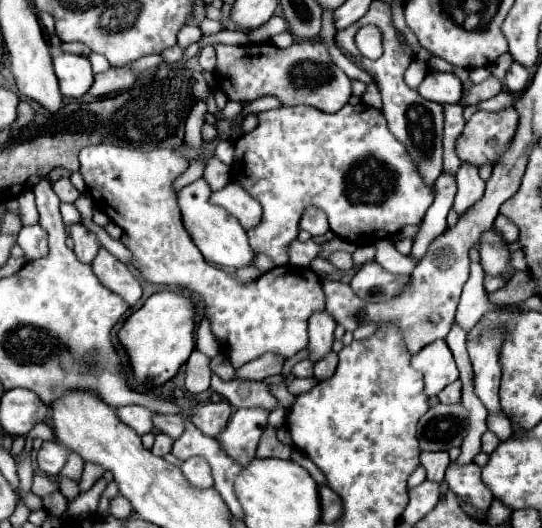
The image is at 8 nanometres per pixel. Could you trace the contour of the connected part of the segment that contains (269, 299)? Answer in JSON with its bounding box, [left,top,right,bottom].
[80,145,324,369]

